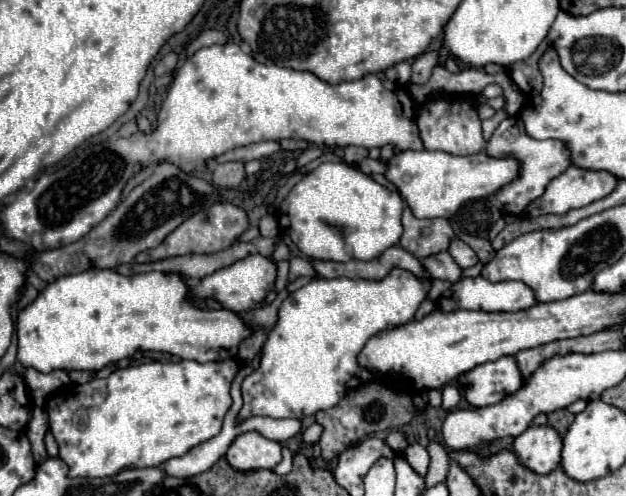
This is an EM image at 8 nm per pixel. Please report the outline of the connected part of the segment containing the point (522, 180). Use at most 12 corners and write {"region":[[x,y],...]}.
{"region":[[519,116],[493,132],[487,154],[521,160],[517,180],[489,200],[501,214],[521,214],[567,170],[559,140],[535,140]]}

